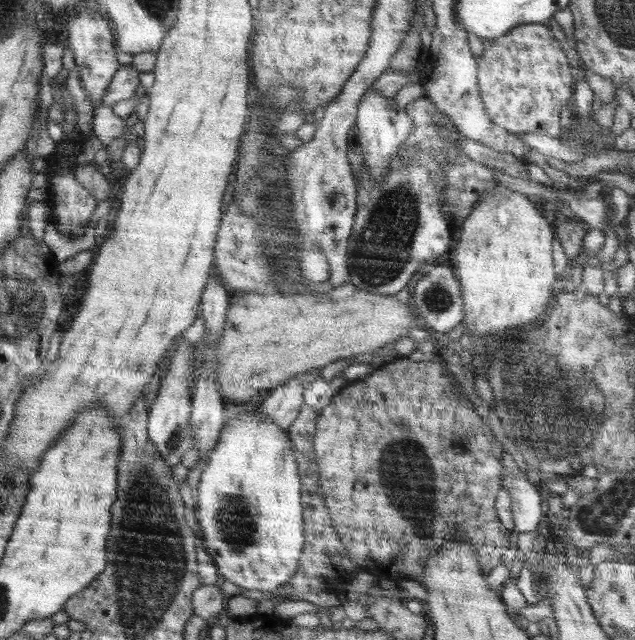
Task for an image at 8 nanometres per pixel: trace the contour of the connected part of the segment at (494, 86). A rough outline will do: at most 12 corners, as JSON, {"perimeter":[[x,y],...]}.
{"perimeter":[[544,24],[484,42],[492,124],[558,136],[570,72]]}

